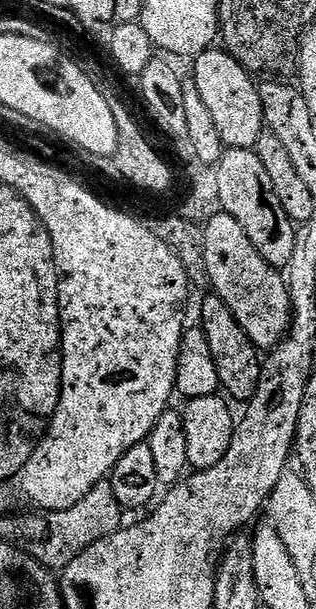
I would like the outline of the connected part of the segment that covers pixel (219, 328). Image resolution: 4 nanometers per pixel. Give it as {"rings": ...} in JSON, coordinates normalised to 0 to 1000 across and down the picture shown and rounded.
{"rings":[[[661,483],[661,488],[636,499],[630,537],[655,555],[668,588],[680,588],[680,609],[690,611],[699,629],[696,642],[734,658],[785,662],[801,655],[807,640],[820,634],[832,596],[829,580],[794,562],[794,555],[782,555],[744,516],[731,516],[731,502],[718,502],[718,496],[706,496],[680,483]]]}

